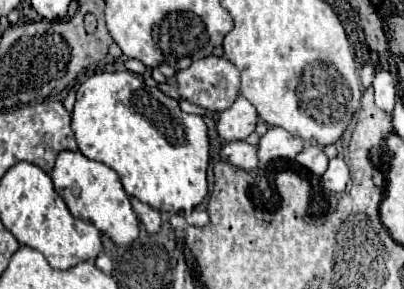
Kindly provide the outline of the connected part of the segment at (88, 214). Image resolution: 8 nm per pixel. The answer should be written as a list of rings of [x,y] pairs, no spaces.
[[[64,151],[56,159],[52,181],[58,195],[68,205],[70,213],[82,221],[96,225],[96,229],[108,235],[114,245],[132,245],[138,239],[140,225],[116,171],[106,167],[104,163],[96,163],[84,157],[80,151]]]

